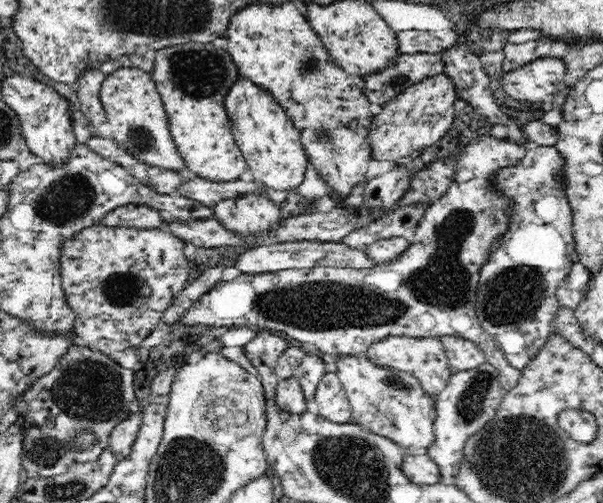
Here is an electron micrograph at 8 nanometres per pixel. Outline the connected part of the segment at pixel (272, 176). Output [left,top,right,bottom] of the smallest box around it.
[225,78,309,191]

